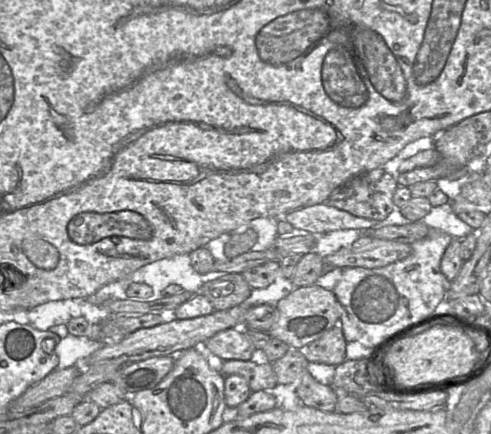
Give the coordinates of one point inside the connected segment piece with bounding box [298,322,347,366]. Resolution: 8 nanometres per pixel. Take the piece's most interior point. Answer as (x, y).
(330, 348)

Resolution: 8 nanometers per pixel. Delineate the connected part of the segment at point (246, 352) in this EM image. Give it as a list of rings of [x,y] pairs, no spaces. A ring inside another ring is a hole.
[[[241,327],[220,331],[205,341],[206,348],[222,360],[248,361],[255,350]]]

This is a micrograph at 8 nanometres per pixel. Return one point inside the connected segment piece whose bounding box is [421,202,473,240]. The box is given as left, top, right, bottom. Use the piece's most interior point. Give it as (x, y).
(442, 218)

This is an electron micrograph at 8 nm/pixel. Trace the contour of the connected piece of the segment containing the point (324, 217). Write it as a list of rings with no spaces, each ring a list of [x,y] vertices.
[[[328,203],[316,204],[294,210],[286,215],[286,221],[296,229],[305,230],[314,235],[345,229],[379,229],[387,225],[403,225],[409,223],[400,215],[399,210],[396,213],[396,209],[385,220],[377,221],[354,216]]]

